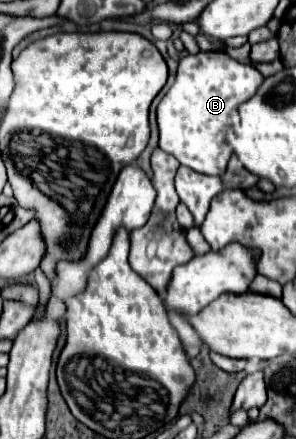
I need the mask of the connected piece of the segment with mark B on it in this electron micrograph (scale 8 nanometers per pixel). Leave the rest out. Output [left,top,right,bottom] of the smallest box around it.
[158,52,264,176]

